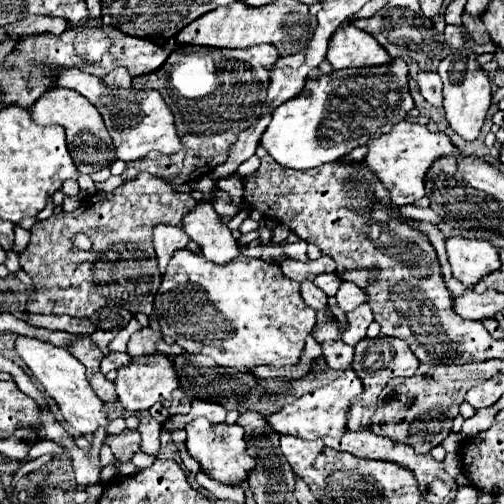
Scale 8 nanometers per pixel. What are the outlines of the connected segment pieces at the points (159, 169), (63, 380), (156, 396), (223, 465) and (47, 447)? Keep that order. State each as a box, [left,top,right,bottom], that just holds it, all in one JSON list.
[[121,44,277,184],[15,336,109,436],[115,352,179,412],[185,418,253,484],[23,440,65,462]]

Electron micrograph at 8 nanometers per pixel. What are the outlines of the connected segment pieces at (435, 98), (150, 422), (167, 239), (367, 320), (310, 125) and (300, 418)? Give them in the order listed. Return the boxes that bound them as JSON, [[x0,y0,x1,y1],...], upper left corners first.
[[417,72,443,108],[139,412,161,454],[153,224,199,272],[341,302,373,346],[261,56,415,170],[267,368,363,440]]

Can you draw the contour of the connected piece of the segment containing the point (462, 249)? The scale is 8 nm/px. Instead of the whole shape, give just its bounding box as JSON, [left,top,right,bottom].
[445,236,501,288]

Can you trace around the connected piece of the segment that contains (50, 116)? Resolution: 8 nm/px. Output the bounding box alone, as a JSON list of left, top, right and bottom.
[31,88,117,174]

